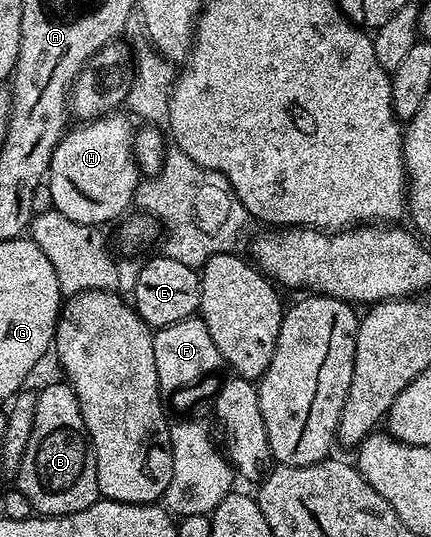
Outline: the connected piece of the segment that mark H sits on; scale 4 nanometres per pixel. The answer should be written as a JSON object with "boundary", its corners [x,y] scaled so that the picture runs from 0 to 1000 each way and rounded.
{"boundary":[[[278,209],[244,212],[239,220],[218,220],[193,231],[176,231],[169,242],[165,236],[125,276],[125,291],[111,307],[107,354],[111,346],[111,361],[121,367],[118,389],[153,402],[158,410],[172,410],[200,421],[232,425],[241,421],[239,413],[265,412],[267,415],[290,397],[285,391],[297,382],[302,385],[309,382],[316,348],[329,337],[325,311],[316,307],[316,296],[306,285],[309,255],[311,235],[304,235]]]}

